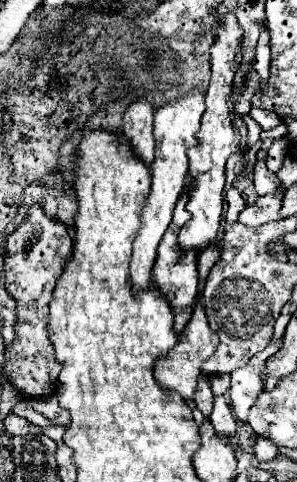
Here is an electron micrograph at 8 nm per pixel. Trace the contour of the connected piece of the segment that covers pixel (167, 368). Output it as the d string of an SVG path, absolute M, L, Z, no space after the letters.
M196 304L192 318L188 320L186 328L182 330L182 334L178 334L178 344L160 360L156 360L154 364L154 378L164 386L164 388L174 388L180 392L182 398L192 398L194 388L198 384L198 374L200 374L200 366L202 362L214 352L214 348L218 346L218 334L208 326L208 318L204 312L204 304Z

